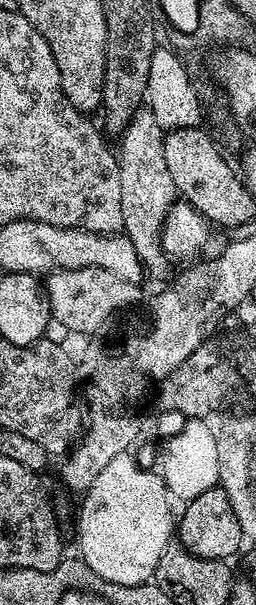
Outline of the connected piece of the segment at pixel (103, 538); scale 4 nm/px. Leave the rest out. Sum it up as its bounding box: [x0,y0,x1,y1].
[77,451,175,585]

